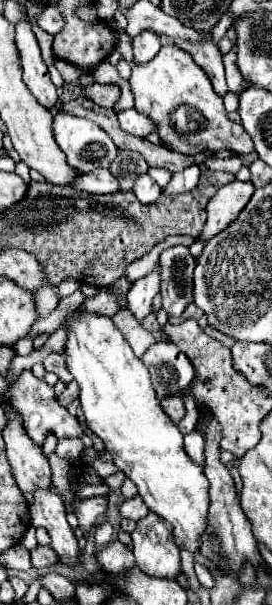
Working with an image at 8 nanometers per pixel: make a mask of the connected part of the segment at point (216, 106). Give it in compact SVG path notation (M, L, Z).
M115 19L107 23L117 35L115 49L121 51L125 61L131 65L129 83L135 97L135 109L155 121L157 133L173 151L183 155L197 155L205 149L231 149L237 151L237 155L253 153L251 137L239 123L229 121L223 109L223 99L213 91L209 77L203 73L203 69L199 69L199 65L195 65L189 53L179 49L175 43L167 43L147 65L135 65L129 36L126 32L117 31Z

